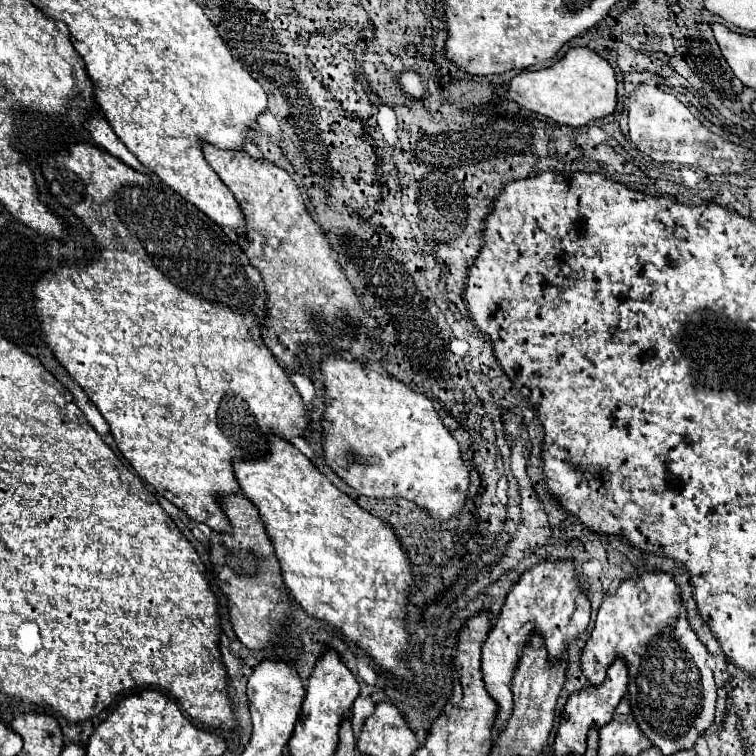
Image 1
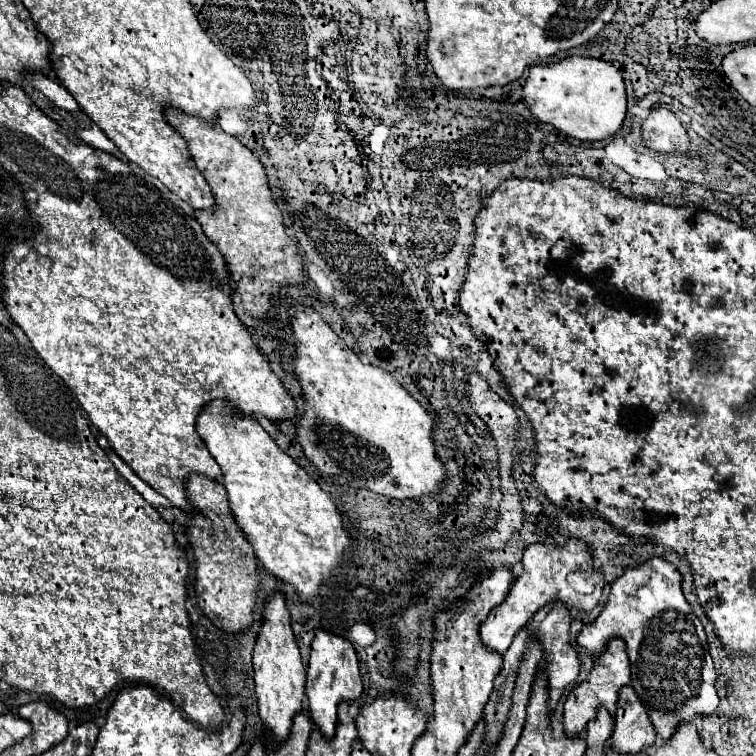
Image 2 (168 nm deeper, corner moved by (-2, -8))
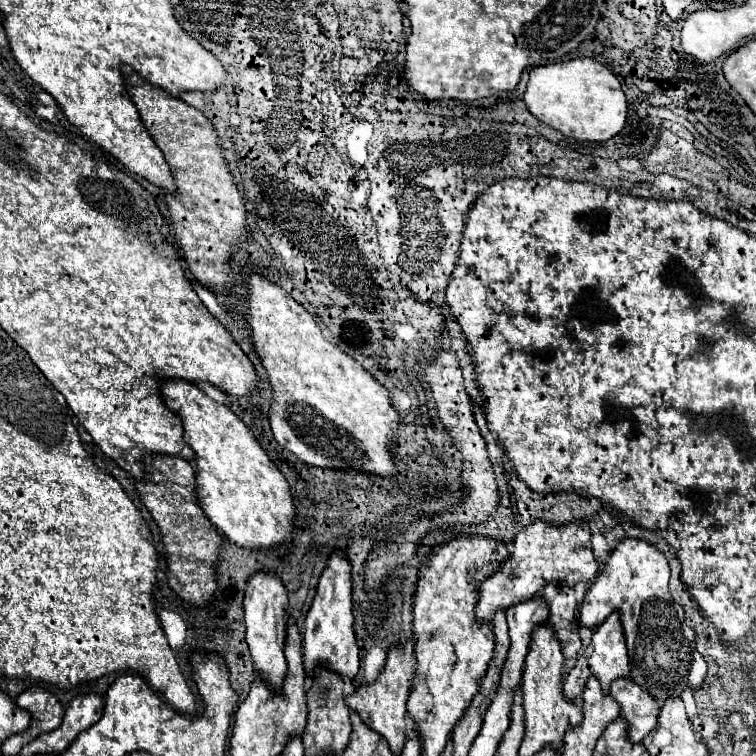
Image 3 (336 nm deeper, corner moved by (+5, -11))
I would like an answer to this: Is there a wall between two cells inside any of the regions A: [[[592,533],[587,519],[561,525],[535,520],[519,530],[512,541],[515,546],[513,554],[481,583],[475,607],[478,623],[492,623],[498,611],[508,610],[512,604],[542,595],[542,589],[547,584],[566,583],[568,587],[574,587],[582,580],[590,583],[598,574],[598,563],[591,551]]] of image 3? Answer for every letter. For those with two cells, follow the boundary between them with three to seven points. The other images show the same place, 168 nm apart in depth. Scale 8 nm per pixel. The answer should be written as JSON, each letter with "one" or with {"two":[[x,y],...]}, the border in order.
{"A":"one"}

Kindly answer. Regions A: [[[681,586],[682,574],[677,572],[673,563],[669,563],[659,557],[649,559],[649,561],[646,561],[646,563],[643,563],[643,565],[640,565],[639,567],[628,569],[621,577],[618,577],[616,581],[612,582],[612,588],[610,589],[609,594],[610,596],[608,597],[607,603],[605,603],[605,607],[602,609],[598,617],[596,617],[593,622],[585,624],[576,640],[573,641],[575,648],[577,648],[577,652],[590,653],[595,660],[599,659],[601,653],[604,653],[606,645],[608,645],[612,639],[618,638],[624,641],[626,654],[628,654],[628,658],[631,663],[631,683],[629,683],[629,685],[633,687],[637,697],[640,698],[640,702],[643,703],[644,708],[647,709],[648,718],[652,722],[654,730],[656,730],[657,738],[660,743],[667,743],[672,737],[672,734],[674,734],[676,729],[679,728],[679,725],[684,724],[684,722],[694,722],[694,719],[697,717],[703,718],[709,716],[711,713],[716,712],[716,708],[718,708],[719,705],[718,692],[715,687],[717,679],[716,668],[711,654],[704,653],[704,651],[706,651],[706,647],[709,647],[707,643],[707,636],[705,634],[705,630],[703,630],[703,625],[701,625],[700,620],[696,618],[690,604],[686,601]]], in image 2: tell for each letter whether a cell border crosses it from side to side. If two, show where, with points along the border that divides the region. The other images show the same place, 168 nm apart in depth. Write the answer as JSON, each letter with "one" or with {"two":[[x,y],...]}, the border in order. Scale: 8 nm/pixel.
{"A":"one"}

